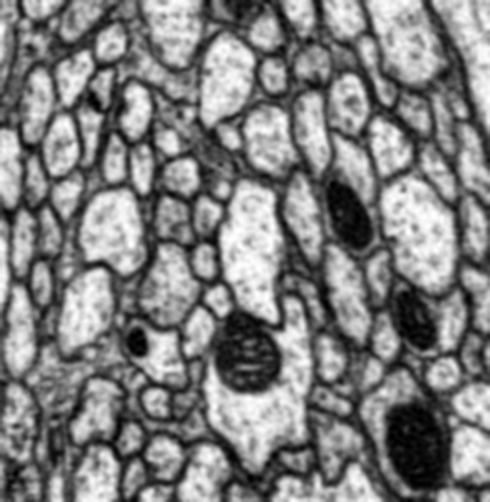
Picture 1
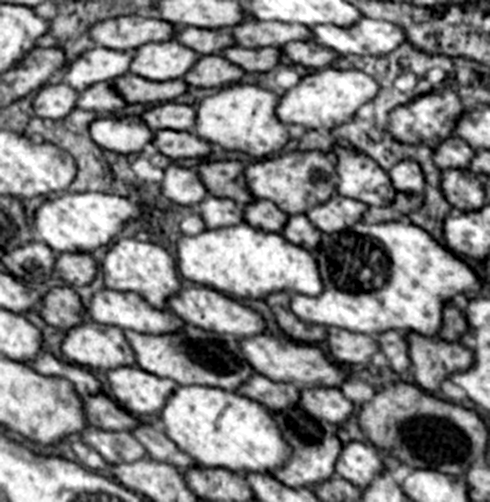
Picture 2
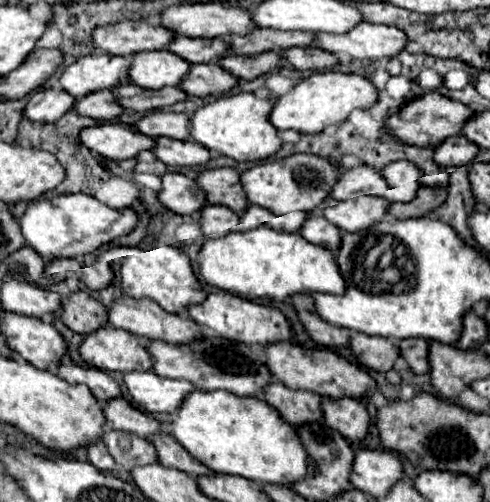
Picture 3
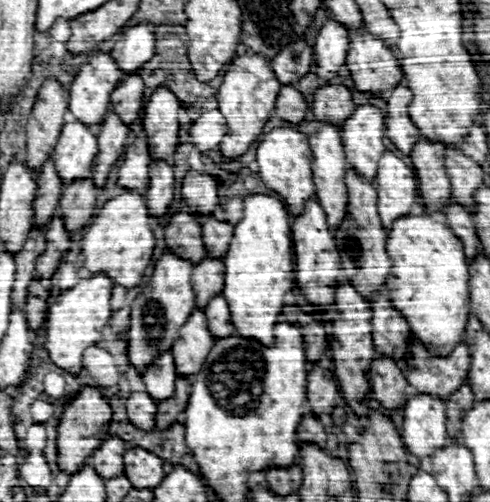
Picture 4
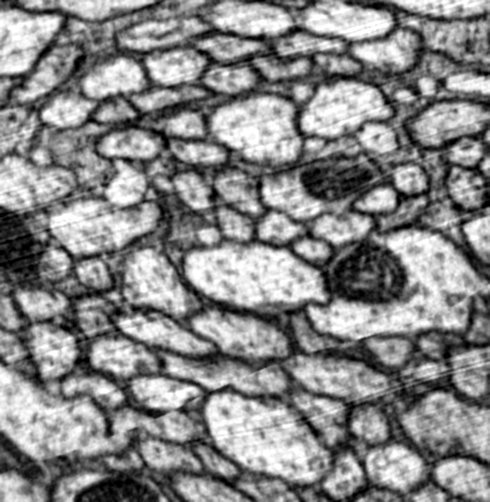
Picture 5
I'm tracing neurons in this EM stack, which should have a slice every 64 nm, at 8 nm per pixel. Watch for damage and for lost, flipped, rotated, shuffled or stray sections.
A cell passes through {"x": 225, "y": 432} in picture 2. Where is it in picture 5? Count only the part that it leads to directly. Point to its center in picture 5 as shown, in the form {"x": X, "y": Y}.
{"x": 265, "y": 438}

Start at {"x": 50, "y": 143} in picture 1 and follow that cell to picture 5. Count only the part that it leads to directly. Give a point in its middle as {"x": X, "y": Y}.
{"x": 182, "y": 66}

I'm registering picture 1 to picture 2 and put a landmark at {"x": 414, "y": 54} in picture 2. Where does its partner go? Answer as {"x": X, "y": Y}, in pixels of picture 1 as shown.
{"x": 34, "y": 403}

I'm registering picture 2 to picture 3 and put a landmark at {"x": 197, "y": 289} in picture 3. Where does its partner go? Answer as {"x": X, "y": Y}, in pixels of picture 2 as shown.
{"x": 185, "y": 287}

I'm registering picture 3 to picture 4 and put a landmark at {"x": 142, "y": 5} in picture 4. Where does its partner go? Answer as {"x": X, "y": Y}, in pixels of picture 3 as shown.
{"x": 14, "y": 105}

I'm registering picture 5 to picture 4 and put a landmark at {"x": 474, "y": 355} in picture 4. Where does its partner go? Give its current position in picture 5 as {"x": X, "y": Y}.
{"x": 318, "y": 498}

